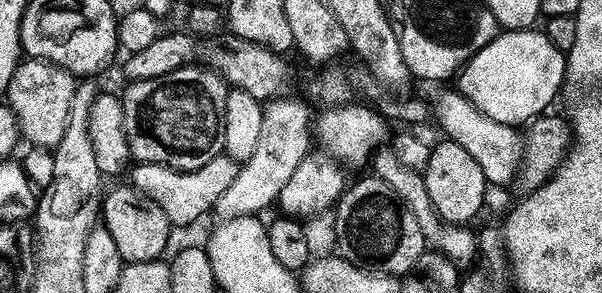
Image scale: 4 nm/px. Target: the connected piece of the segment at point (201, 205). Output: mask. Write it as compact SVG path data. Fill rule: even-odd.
M226 154L214 157L214 161L193 171L175 171L157 163L136 163L130 171L130 183L137 191L150 197L150 201L154 201L154 205L158 205L162 213L166 213L169 221L180 228L187 223L198 222L207 211L211 212L215 208L218 197L222 197L222 193L230 189L237 170L238 164Z

